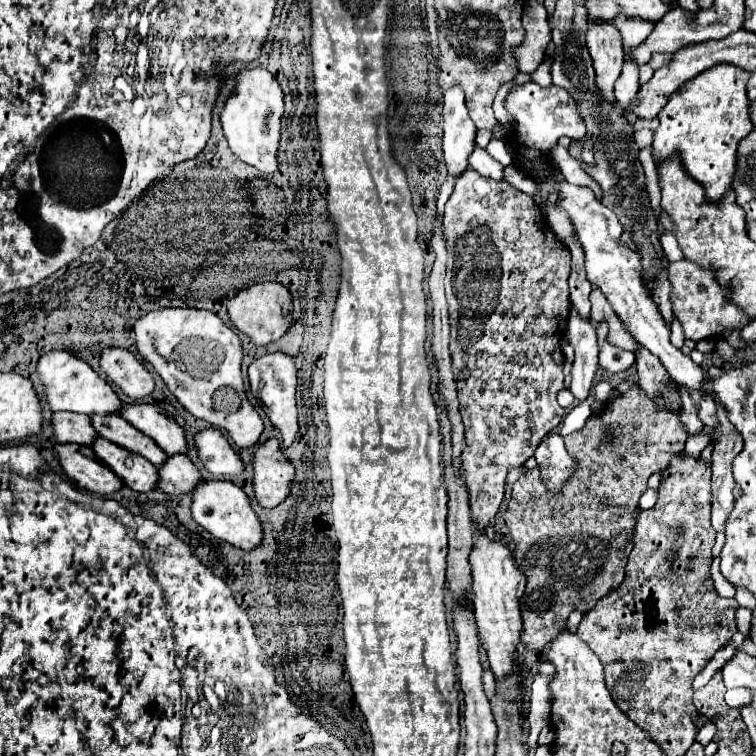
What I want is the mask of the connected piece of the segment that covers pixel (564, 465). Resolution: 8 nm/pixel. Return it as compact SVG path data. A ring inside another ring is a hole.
M550 433L546 439L542 439L534 457L542 469L542 477L546 479L546 487L550 491L560 491L562 483L570 477L570 473L574 469L574 459L568 457L562 435Z

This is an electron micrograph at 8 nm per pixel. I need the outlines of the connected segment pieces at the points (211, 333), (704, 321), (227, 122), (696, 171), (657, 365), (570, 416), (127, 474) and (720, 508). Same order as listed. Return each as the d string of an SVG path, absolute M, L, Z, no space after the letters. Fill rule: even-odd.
M164 307L144 313L134 323L138 353L152 363L172 395L194 417L204 419L234 439L240 449L254 447L264 423L244 393L240 373L242 343L216 313L188 307Z
M682 259L678 263L670 263L670 283L672 283L672 303L674 303L674 315L682 323L684 337L692 341L702 339L718 339L726 331L742 329L748 325L750 317L740 311L736 303L732 303L732 289L730 285L722 285L714 273L716 269L704 269L698 263L692 263L688 259Z
M264 67L244 69L236 75L236 89L226 99L220 123L232 153L248 165L254 165L262 173L274 173L278 169L276 151L280 141L280 117L284 113L284 93L274 75Z
M730 63L714 65L702 71L698 77L686 81L674 97L658 113L660 125L654 133L654 159L660 161L670 153L678 153L690 177L706 187L708 199L720 199L732 187L732 173L736 167L736 147L746 133L752 131L748 115L746 85L750 71Z
M638 345L638 351L636 351L636 367L640 377L640 387L648 393L650 399L656 399L662 395L662 399L670 409L678 409L678 395L668 391L668 387L664 385L670 379L664 365L658 361L658 357L648 353L642 345Z
M588 401L578 403L576 407L572 407L572 409L566 413L566 417L564 417L564 421L562 421L562 427L560 427L560 433L562 433L562 435L568 435L568 433L580 429L580 427L586 423L586 419L590 417L590 413L592 413L592 409L590 409L590 403L588 403Z
M98 437L98 441L92 443L92 449L94 449L94 455L102 463L106 463L130 489L144 491L144 493L154 489L158 481L156 465L142 459L138 453L130 453L120 445L114 445L112 441L102 437Z
M716 403L718 425L710 431L712 437L712 527L724 531L726 517L734 507L732 461L742 451L742 435L730 423L726 407Z

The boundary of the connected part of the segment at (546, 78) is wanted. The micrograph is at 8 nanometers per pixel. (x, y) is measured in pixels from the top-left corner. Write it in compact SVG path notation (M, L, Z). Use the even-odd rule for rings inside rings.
M544 58L537 70L531 74L531 79L542 87L549 87L552 83L551 67L555 58Z

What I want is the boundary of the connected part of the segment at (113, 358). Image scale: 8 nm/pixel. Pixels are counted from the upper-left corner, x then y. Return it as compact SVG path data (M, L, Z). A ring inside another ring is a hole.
M104 347L100 367L132 399L142 399L154 389L152 375L134 355L128 355L126 349Z

